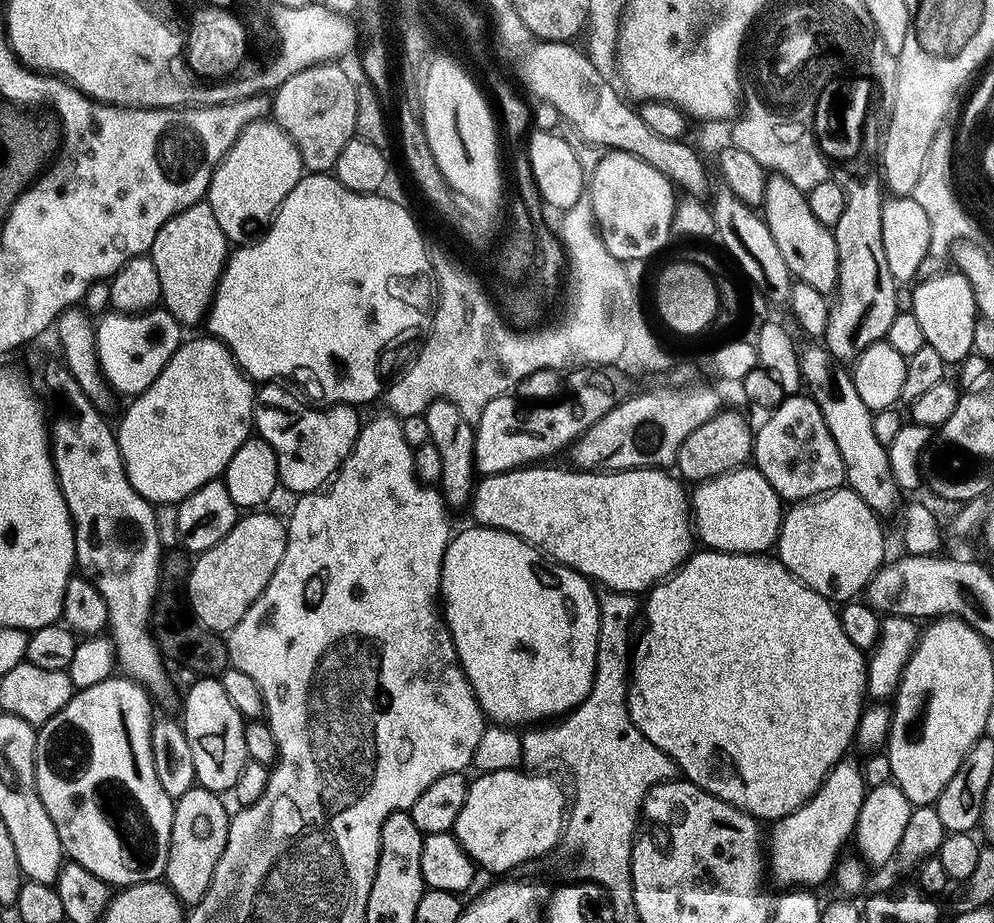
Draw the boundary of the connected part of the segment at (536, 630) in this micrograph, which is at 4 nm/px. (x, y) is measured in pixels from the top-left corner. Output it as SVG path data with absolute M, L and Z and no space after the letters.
M471 527L462 531L457 537L455 535L449 541L447 550L444 552L443 569L440 572L440 602L444 622L448 625L448 633L452 635L460 664L474 690L476 700L480 703L480 708L489 721L505 726L521 726L520 724L532 726L537 722L547 721L549 718L562 717L565 713L578 707L590 694L591 682L595 674L596 647L599 640L600 616L597 593L588 577L580 572L575 572L573 568L556 566L553 567L553 572L548 568L543 568L540 565L541 553L532 545L527 544L525 540L519 540L514 534L497 528Z

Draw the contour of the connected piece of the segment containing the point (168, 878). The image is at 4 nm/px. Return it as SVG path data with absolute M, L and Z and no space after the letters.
M194 786L177 797L173 805L168 861L163 879L185 906L194 906L204 897L210 878L214 878L214 866L218 866L218 858L222 858L222 850L226 850L226 834L232 816L222 800L219 793Z

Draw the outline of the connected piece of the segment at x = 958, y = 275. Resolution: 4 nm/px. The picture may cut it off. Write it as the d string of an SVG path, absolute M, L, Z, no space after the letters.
M959 270L940 272L924 280L912 292L912 316L920 327L923 343L934 346L945 365L959 365L973 355L976 344L976 299L970 282Z

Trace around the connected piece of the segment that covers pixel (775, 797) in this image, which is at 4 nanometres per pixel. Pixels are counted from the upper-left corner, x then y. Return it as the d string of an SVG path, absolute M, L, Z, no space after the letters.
M715 550L693 551L671 576L647 593L646 599L648 601L644 600L642 604L644 637L635 641L628 681L628 708L634 726L638 726L658 750L667 754L673 765L679 771L681 768L684 771L681 773L692 783L761 821L775 822L803 806L819 790L832 765L847 753L844 751L848 743L853 743L860 713L866 707L866 656L854 646L854 642L850 642L850 638L846 638L846 634L842 634L840 614L833 601L810 590L810 586L790 574L790 570L771 555Z

